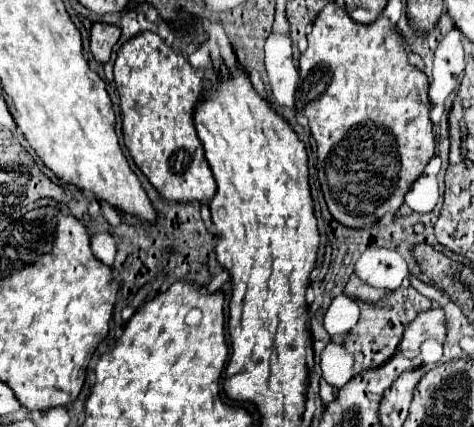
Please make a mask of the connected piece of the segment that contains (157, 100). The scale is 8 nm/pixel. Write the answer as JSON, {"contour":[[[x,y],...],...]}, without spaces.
{"contour":[[[150,31],[124,43],[114,63],[124,145],[140,171],[168,201],[208,201],[216,193],[212,169],[208,167],[192,123],[192,109],[202,97],[204,79],[204,69],[194,69],[186,57],[176,53]]]}

